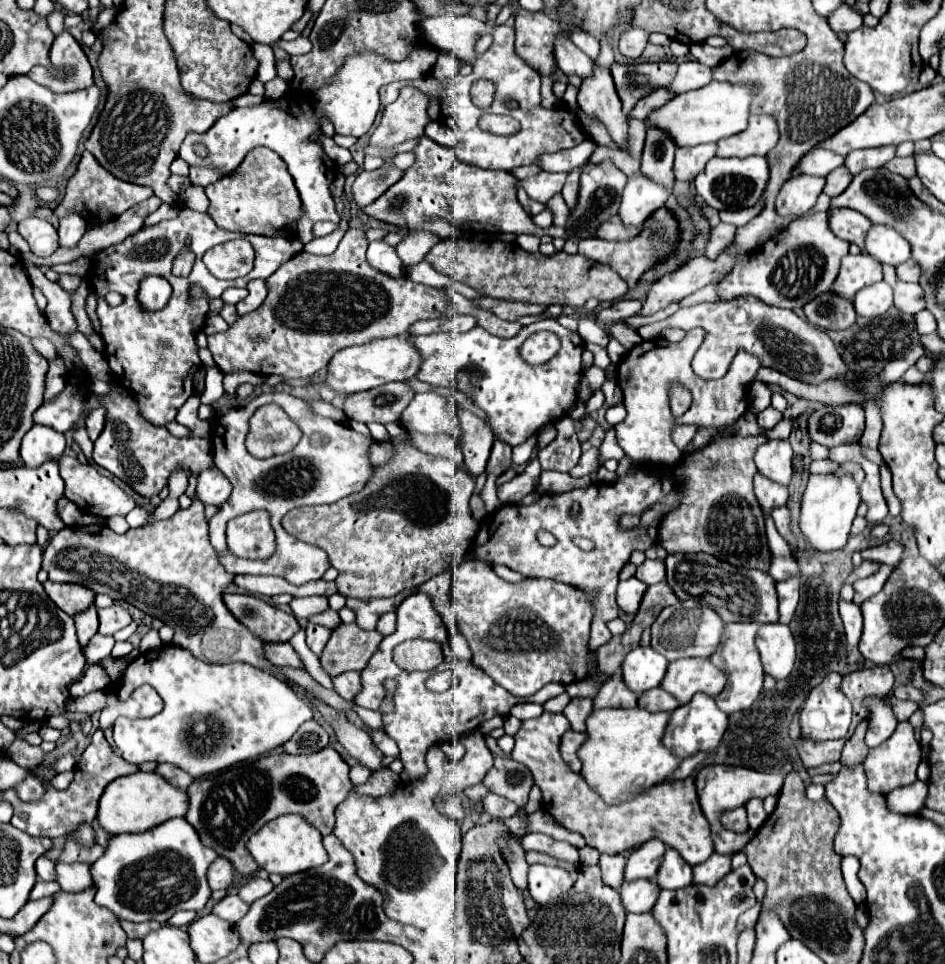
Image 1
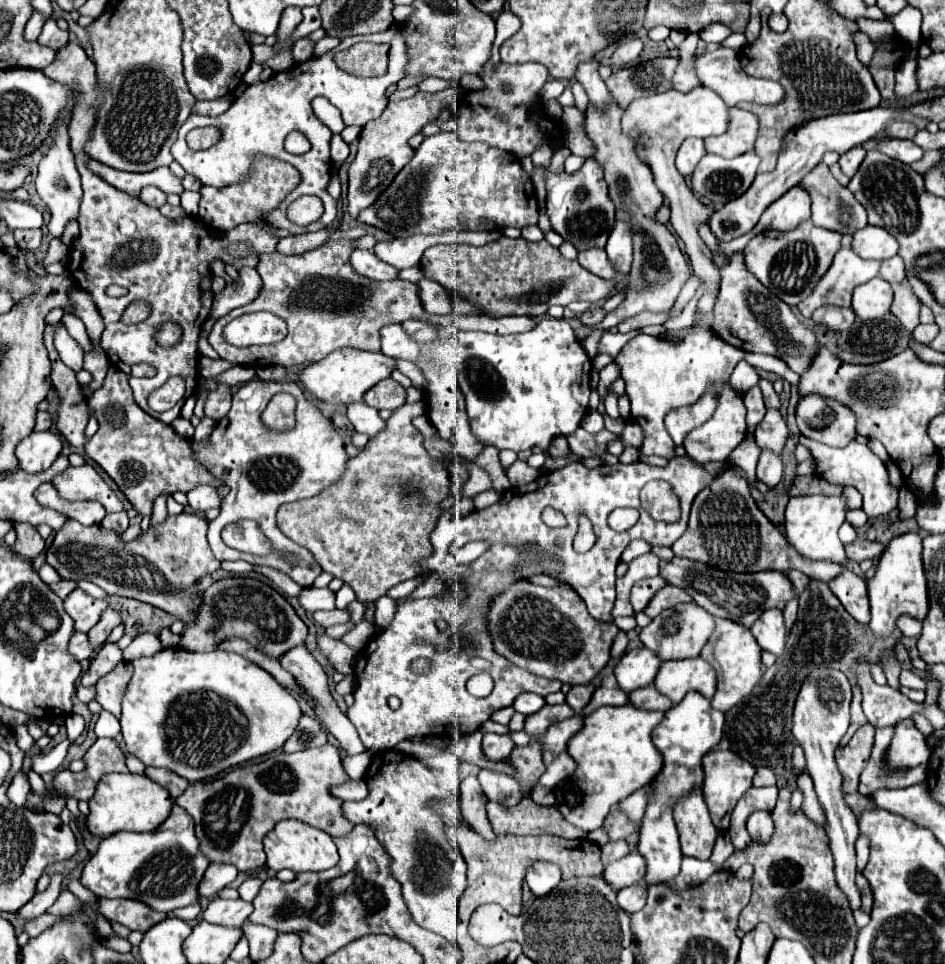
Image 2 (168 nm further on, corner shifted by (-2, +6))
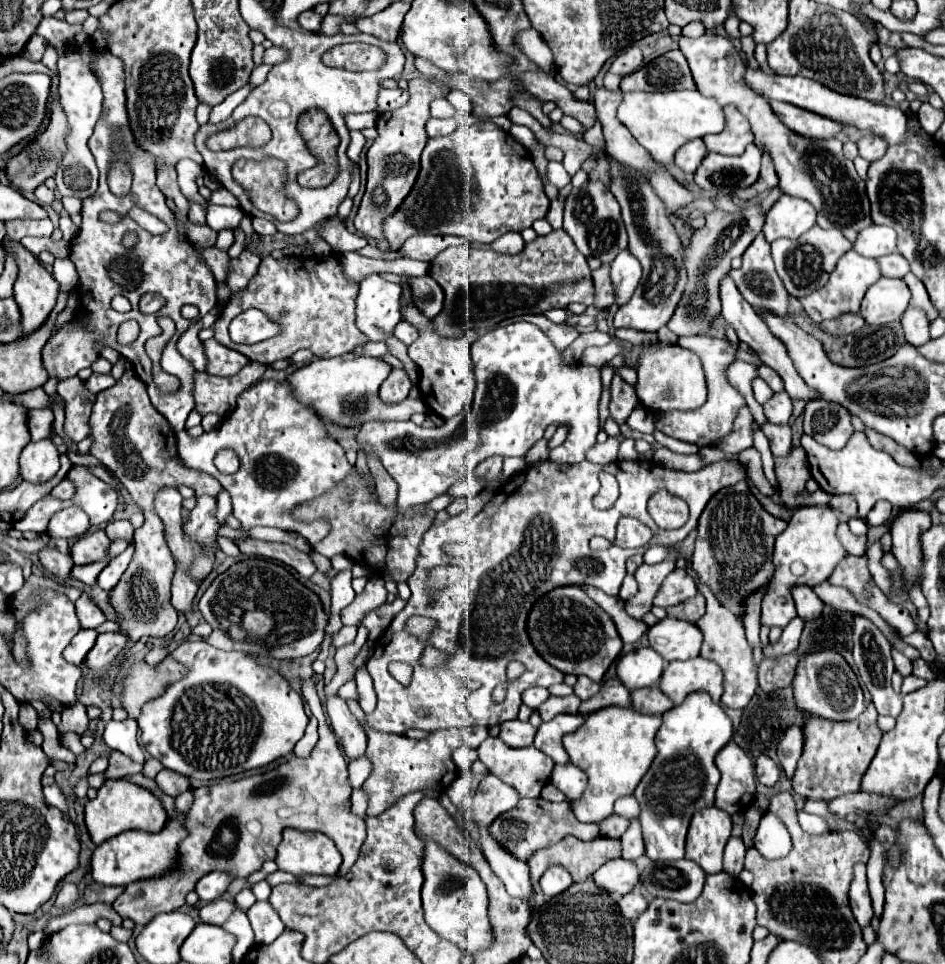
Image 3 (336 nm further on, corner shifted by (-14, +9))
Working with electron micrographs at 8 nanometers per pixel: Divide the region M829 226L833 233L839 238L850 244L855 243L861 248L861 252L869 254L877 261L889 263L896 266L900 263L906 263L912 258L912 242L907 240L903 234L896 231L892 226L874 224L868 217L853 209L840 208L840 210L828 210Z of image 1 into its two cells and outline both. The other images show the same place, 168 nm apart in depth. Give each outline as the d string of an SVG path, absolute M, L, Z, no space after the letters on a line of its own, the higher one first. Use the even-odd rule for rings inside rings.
M840 208L840 210L828 210L829 226L833 233L850 244L855 243L866 254L865 238L874 223L853 209Z
M874 224L865 238L866 254L896 266L912 258L912 242L892 226Z

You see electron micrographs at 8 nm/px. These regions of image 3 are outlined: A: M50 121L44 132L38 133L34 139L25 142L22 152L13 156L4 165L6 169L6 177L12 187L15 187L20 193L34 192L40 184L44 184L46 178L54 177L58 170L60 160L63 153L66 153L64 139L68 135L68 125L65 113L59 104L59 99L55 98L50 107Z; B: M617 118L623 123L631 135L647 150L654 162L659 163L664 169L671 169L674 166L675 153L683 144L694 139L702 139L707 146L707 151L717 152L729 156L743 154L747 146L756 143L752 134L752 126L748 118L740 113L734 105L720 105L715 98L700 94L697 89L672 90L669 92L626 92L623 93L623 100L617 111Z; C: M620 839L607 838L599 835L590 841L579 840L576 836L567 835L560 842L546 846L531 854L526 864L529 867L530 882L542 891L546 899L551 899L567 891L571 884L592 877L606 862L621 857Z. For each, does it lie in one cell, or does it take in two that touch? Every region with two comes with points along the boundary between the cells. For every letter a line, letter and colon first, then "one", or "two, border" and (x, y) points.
A: one
B: two, border (723, 106), (725, 116), (723, 128), (715, 133), (705, 134), (701, 138)
C: two, border (574, 882), (571, 875), (560, 864), (553, 864), (540, 876), (537, 886)

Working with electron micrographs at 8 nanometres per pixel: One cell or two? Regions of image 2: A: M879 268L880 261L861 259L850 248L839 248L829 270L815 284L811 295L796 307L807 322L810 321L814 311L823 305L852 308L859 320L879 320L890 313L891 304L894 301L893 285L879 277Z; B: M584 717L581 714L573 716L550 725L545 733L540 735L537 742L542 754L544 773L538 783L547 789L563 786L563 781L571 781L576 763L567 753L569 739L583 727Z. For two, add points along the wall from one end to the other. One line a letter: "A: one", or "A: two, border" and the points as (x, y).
A: two, border (878, 276), (862, 282), (852, 291), (852, 307)
B: one

